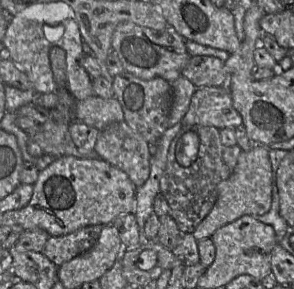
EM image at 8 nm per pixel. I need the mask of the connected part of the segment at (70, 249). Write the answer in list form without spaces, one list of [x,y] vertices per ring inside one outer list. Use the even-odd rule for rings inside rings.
[[[91,225],[67,235],[49,237],[41,253],[60,266],[89,250],[98,240],[104,226]]]

